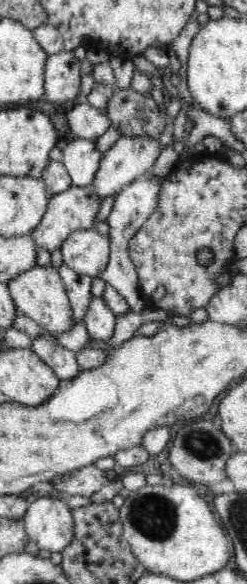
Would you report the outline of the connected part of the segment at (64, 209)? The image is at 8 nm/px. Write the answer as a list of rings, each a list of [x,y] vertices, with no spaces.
[[[73,185],[68,191],[50,196],[48,209],[45,210],[41,217],[40,225],[30,234],[33,244],[38,250],[56,251],[60,249],[65,238],[74,230],[95,229],[94,219],[99,212],[101,200],[93,192],[93,186],[77,187]]]

